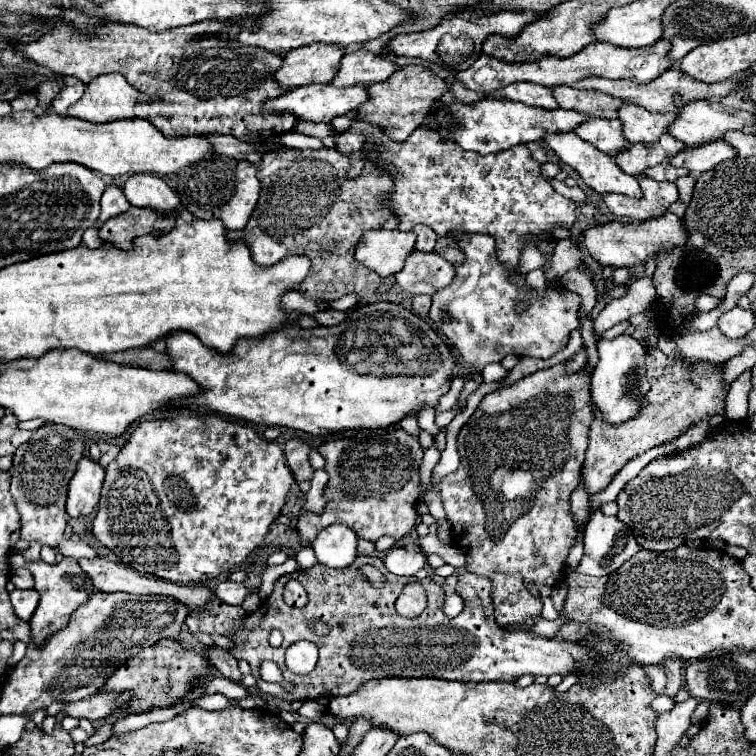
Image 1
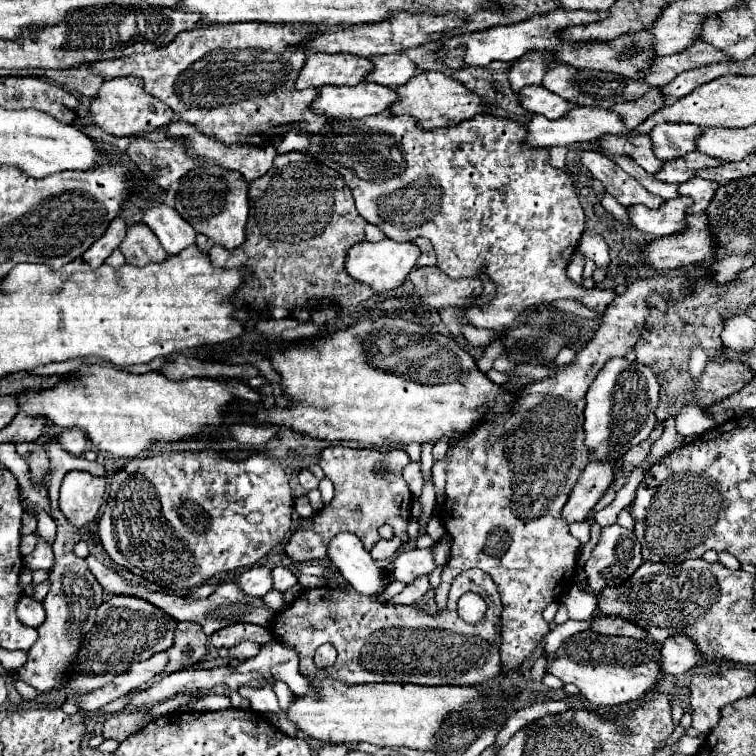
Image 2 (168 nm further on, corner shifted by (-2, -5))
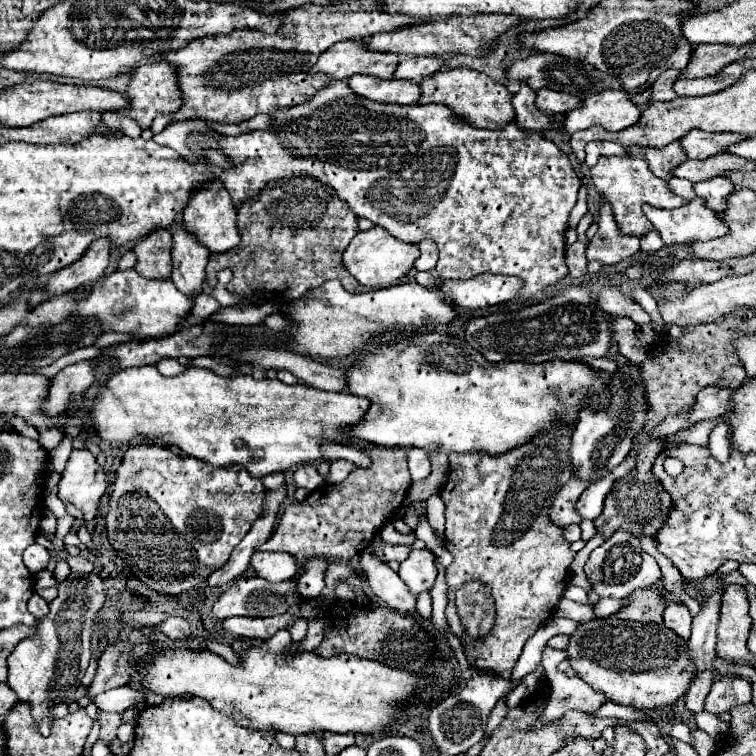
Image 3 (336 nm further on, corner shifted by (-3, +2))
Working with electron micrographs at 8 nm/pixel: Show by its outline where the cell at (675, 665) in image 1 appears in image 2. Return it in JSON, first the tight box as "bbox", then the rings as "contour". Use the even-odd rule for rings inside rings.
{"bbox":[661,635,701,675],"contour":[[[673,635],[673,639],[665,639],[661,655],[661,669],[669,675],[691,671],[701,661],[701,655],[697,655],[697,647],[693,647],[693,641],[685,639],[685,635]]]}

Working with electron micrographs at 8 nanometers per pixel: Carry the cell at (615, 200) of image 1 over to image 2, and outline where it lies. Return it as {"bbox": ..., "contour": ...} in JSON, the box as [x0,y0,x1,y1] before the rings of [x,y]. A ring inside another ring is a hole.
{"bbox":[629,197,693,237],"contour":[[[675,197],[661,205],[659,209],[649,209],[645,205],[633,205],[629,207],[629,215],[633,225],[639,231],[645,231],[655,237],[667,237],[667,235],[677,235],[685,231],[687,227],[687,207],[693,201],[689,197]]]}

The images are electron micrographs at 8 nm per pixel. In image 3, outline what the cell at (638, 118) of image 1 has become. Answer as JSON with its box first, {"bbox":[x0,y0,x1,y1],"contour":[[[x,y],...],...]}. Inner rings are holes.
{"bbox":[680,128,742,160],"contour":[[[700,128],[690,130],[686,136],[680,138],[680,146],[686,152],[690,160],[704,160],[708,156],[714,156],[718,152],[724,152],[724,148],[732,142],[738,142],[742,136],[730,134],[730,132],[706,132]]]}

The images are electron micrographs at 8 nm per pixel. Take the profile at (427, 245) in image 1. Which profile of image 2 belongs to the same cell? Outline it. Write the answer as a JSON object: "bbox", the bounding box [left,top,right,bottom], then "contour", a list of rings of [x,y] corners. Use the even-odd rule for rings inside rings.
{"bbox":[415,239,435,267],"contour":[[[415,239],[415,245],[421,249],[421,257],[417,259],[415,267],[429,267],[435,265],[435,251],[427,239]]]}

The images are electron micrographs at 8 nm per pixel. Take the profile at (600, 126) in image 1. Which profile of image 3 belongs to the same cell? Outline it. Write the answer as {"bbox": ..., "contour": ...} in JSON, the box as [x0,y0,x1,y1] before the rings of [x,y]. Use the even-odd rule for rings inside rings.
{"bbox":[640,142,686,180],"contour":[[[670,142],[662,148],[640,148],[640,156],[648,162],[654,176],[666,180],[672,176],[672,168],[682,164],[686,156],[682,156],[682,148],[678,142]]]}

